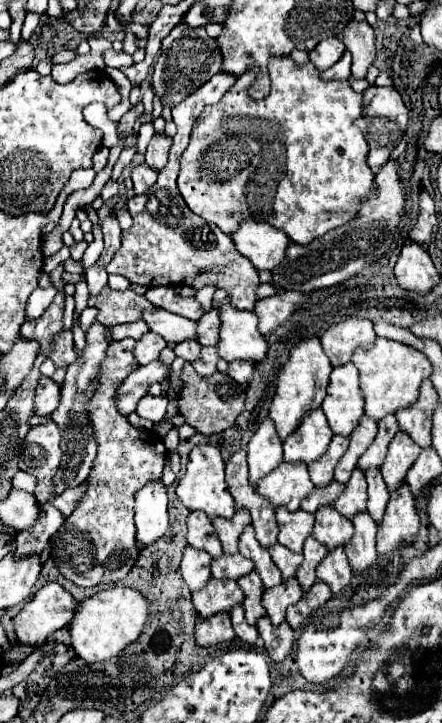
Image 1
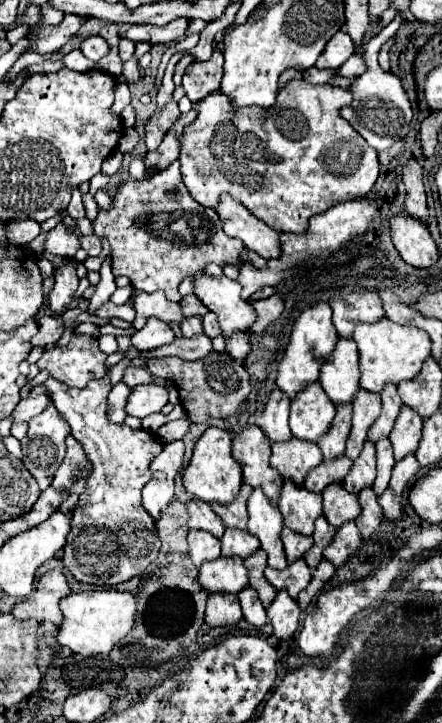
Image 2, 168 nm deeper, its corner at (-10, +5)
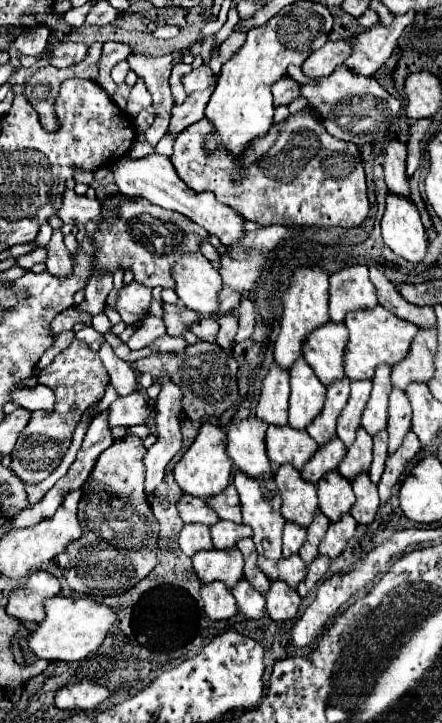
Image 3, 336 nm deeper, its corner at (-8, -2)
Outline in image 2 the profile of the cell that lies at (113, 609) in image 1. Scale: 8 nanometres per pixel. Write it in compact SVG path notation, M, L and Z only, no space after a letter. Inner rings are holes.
M83 591L71 593L61 599L63 623L55 633L55 641L61 647L71 649L83 657L91 657L97 653L107 653L119 643L131 629L135 617L135 597L123 591Z

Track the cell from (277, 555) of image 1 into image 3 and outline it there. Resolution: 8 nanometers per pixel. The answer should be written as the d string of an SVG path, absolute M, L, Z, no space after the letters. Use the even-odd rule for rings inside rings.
M287 522L285 528L283 528L283 558L289 558L289 556L297 554L299 548L305 544L305 538L307 538L305 530Z

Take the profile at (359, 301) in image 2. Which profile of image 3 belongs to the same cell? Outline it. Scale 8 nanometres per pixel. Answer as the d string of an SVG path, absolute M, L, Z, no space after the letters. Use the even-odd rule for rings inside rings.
M351 266L329 278L329 316L335 324L345 322L345 316L353 310L371 310L377 304L379 302L377 302L375 288L367 274L367 266Z

